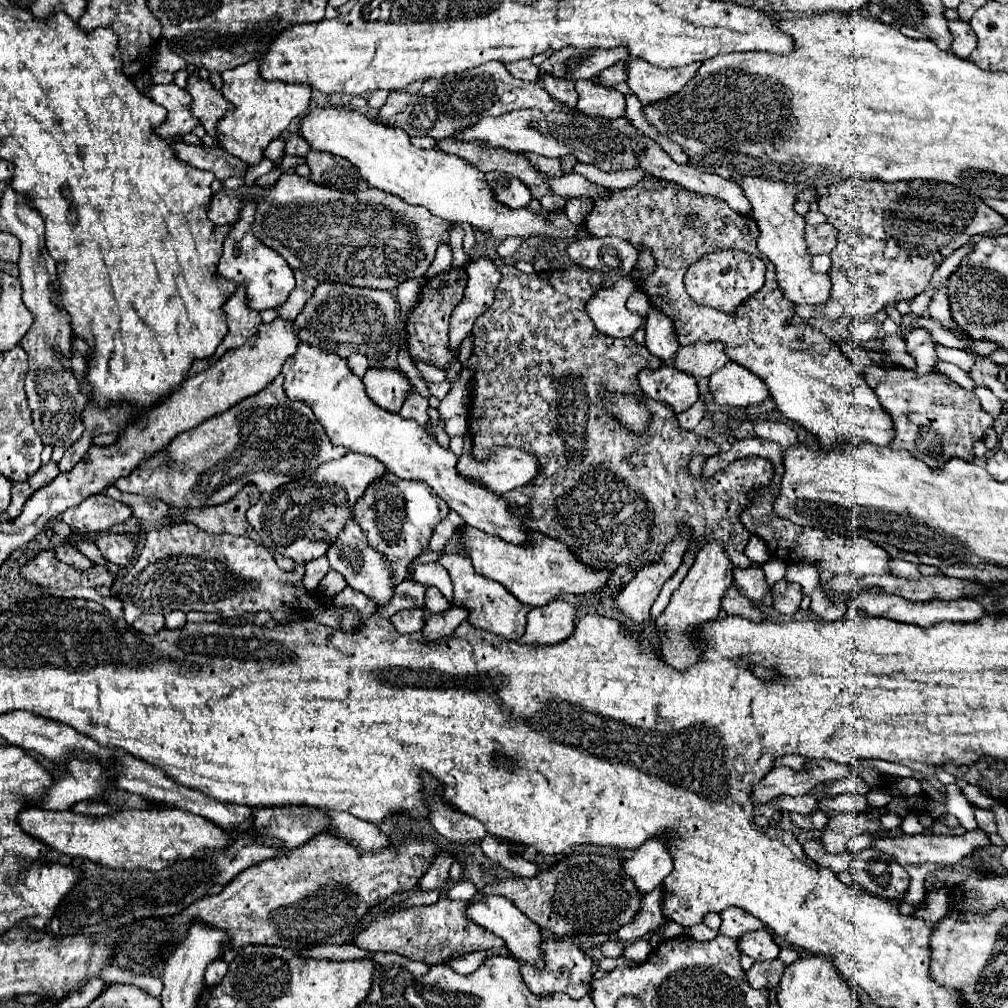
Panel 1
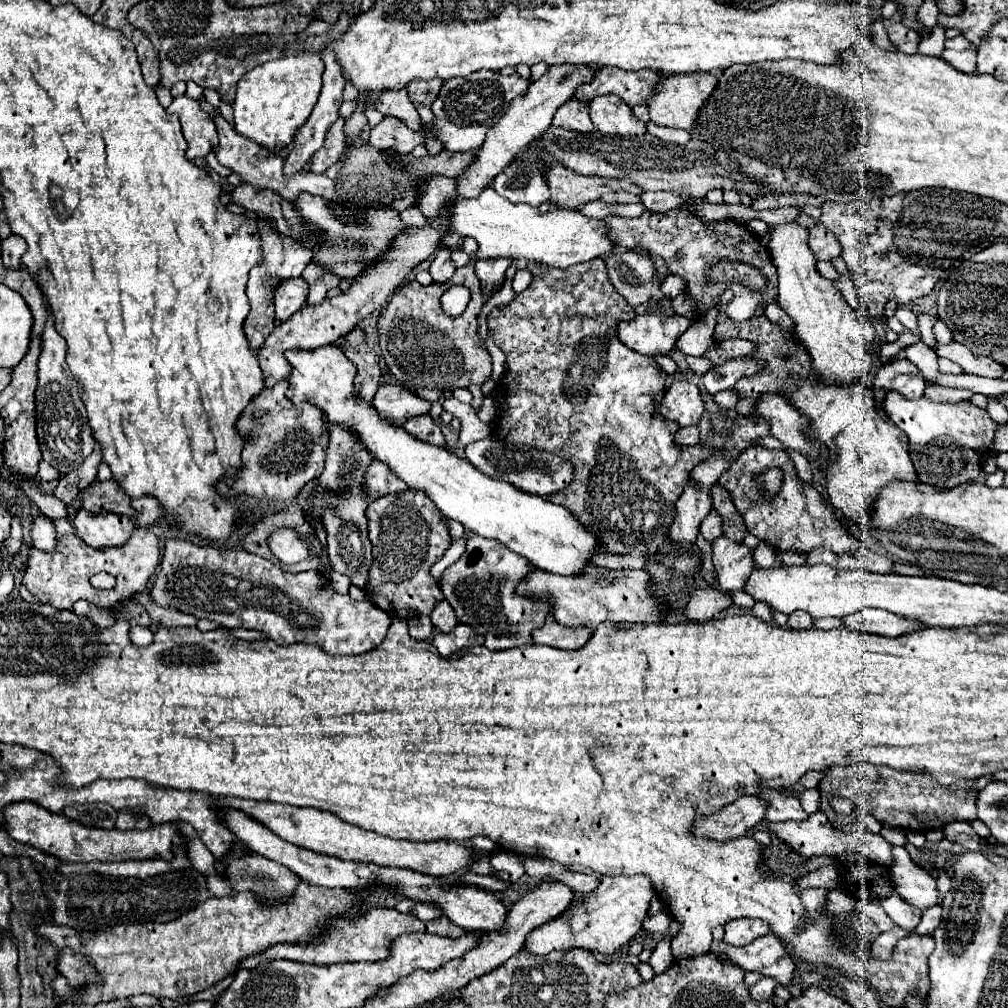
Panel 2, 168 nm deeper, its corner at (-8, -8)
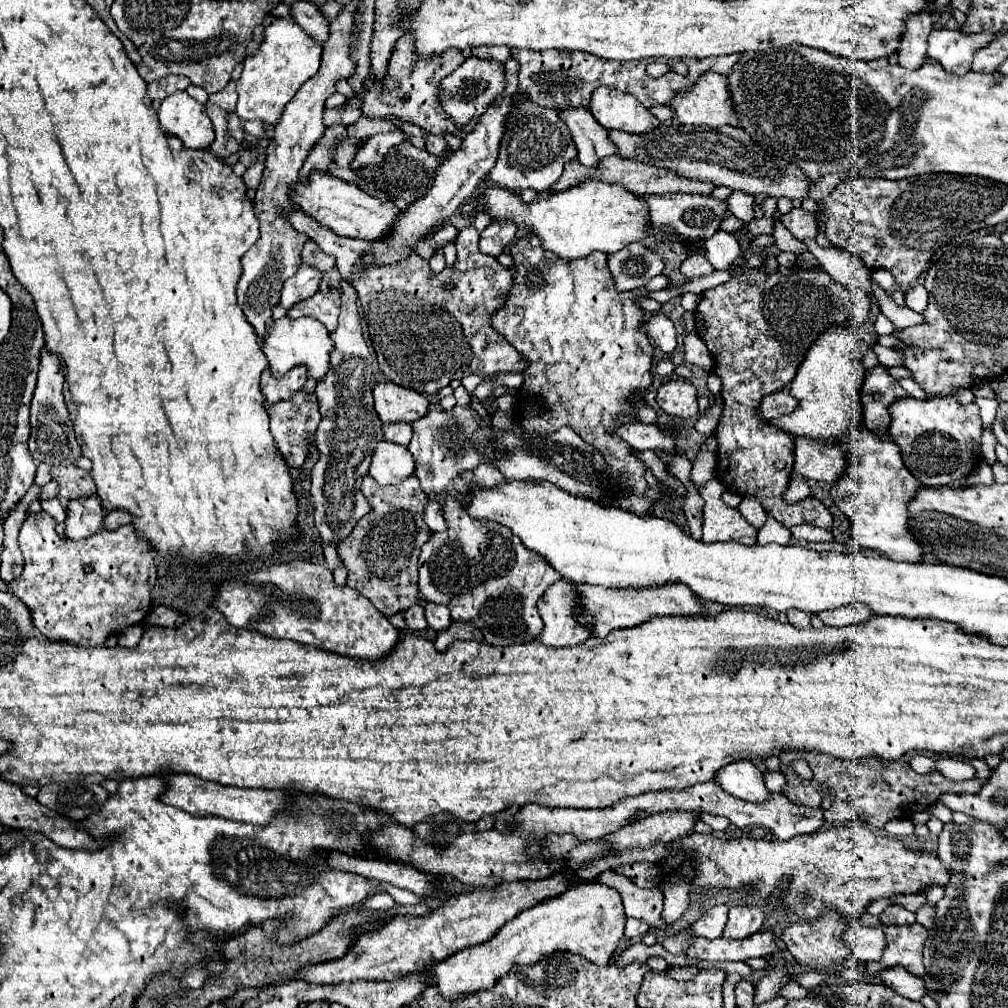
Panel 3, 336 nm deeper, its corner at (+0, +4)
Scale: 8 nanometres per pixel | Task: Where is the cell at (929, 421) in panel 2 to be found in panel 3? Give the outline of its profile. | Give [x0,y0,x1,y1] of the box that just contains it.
[888,397,982,487]

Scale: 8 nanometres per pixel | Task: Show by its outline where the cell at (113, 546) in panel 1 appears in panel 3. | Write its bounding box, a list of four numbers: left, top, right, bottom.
[8,511,156,647]

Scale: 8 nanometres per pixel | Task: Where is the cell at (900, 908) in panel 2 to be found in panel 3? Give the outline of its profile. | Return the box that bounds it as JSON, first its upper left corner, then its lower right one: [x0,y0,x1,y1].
[880,905,916,925]

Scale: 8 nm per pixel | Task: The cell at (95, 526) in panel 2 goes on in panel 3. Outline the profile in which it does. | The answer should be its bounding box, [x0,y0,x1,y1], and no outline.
[64,495,104,541]

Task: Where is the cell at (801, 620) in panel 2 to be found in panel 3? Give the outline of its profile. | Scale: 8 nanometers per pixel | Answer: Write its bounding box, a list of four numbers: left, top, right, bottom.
[786,611,812,629]

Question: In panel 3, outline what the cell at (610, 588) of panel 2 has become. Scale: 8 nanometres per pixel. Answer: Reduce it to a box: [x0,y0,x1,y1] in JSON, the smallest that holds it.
[578,583,702,637]

